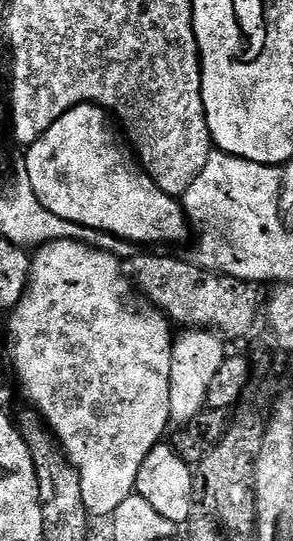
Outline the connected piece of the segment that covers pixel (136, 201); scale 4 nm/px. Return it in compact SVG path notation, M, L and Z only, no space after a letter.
M87 100L81 102L81 106L69 105L68 111L54 120L36 143L27 147L28 159L23 159L22 164L28 170L34 196L38 196L40 203L62 220L125 238L133 244L182 241L190 231L183 205L173 195L162 192L162 188L148 177L144 167L122 141L108 111Z

